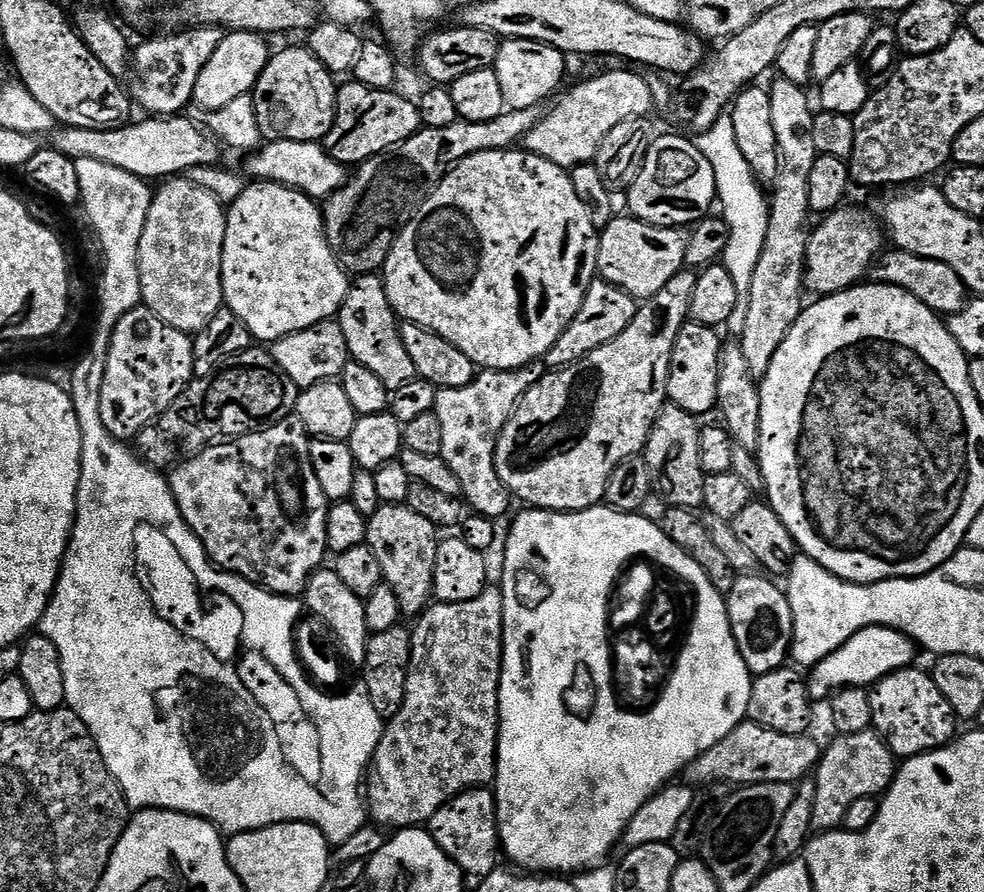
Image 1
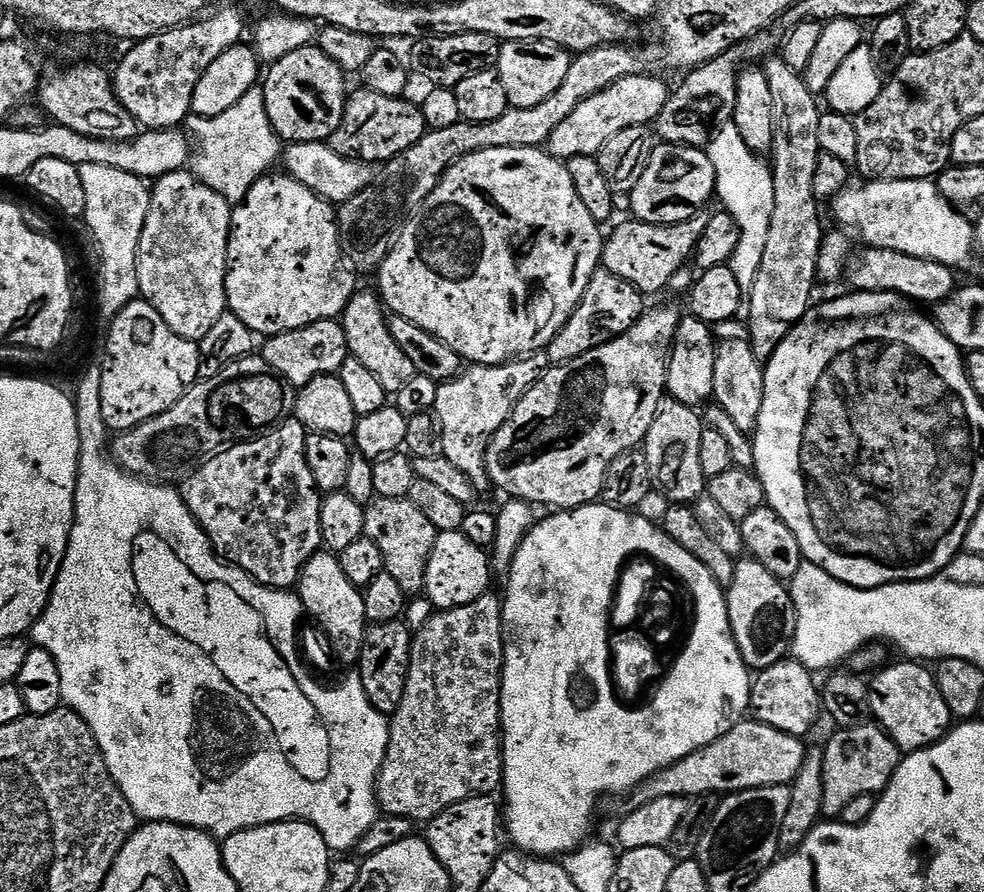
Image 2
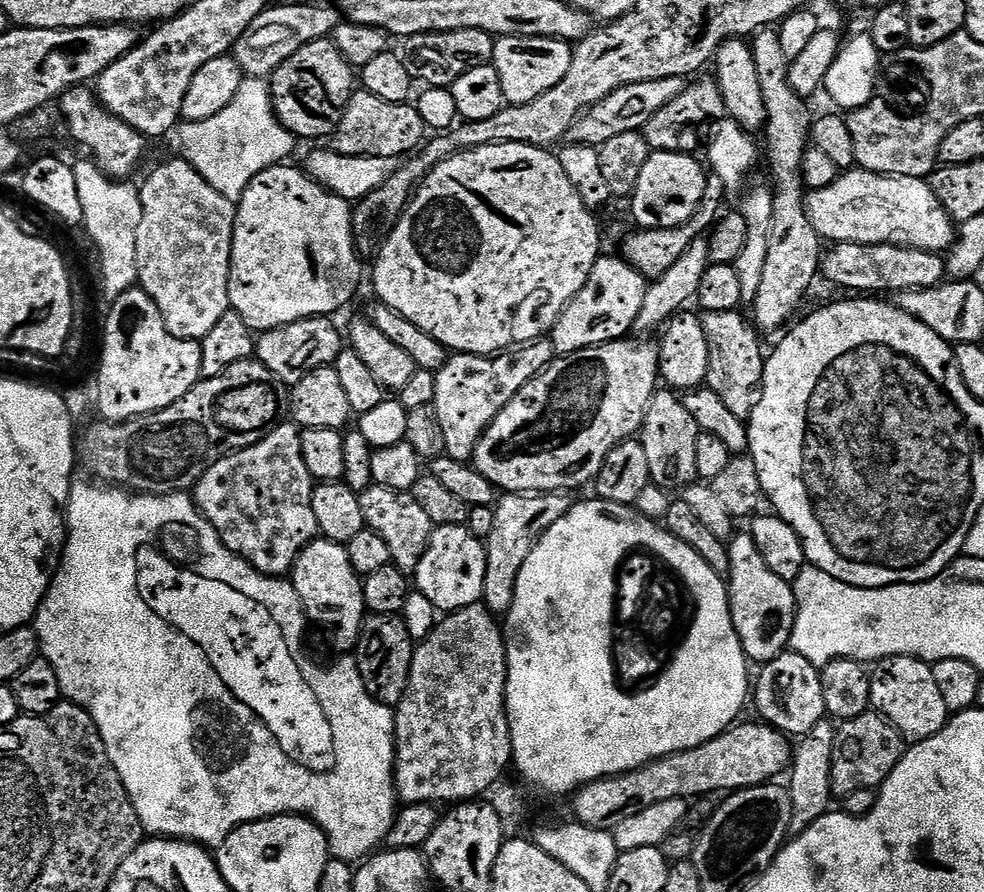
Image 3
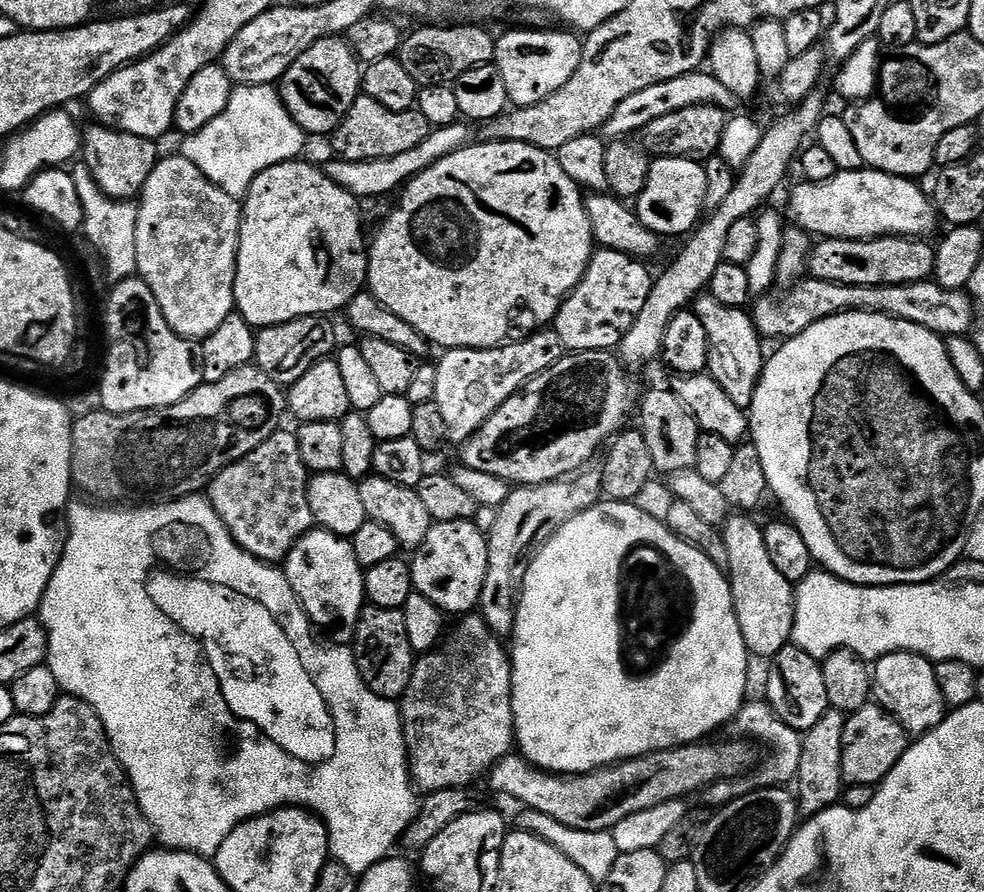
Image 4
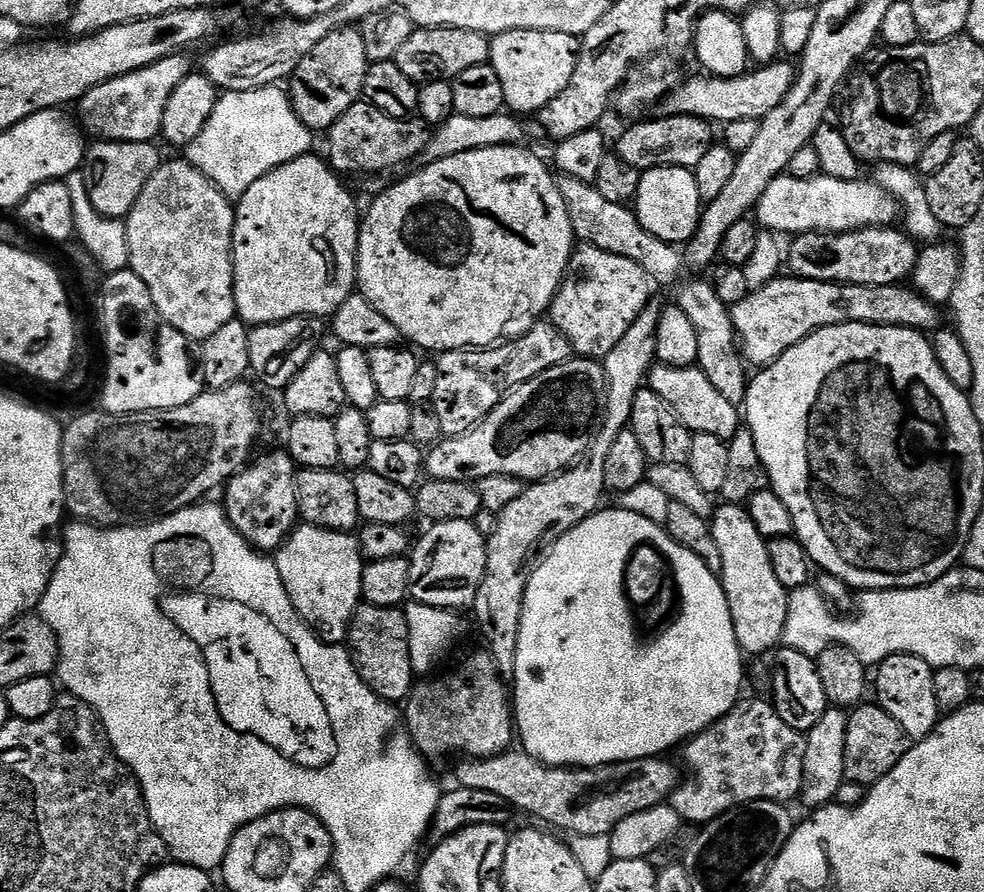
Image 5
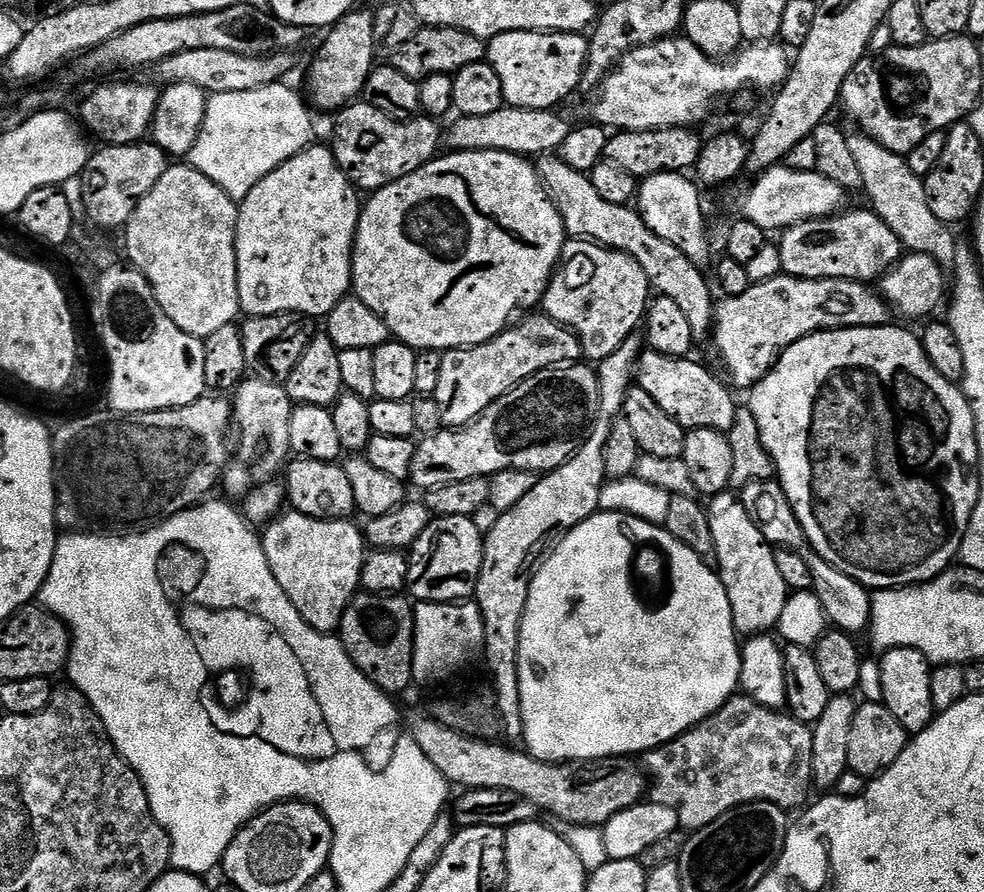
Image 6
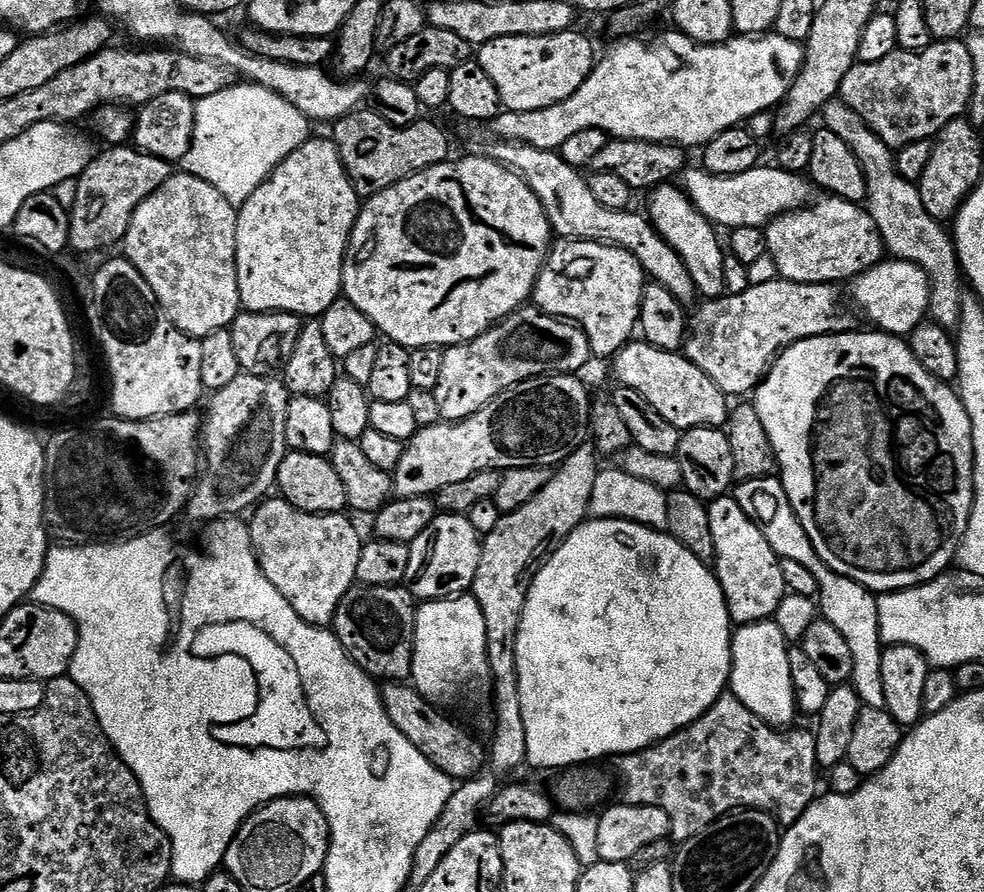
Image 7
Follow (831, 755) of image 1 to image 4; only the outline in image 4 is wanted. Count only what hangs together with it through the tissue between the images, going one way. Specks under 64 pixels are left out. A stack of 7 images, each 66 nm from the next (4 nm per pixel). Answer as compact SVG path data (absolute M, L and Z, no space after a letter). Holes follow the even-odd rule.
M875 702L862 705L844 721L842 730L842 774L845 785L878 786L898 766L902 754L908 749L910 737L901 724L887 710Z

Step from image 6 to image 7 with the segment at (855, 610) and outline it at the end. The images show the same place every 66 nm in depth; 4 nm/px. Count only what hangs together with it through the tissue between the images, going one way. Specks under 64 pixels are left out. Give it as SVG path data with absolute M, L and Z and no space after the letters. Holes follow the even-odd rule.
M768 476L764 480L746 480L737 483L734 488L734 499L742 510L746 510L746 518L760 525L766 542L770 542L770 550L774 554L790 562L799 562L806 566L810 574L814 574L818 589L818 612L830 626L837 628L850 645L850 654L858 662L868 660L882 648L880 639L880 623L878 622L877 593L866 586L854 582L854 578L846 578L838 574L814 550L814 542L810 542L810 534L806 534L806 526L798 522L798 514L794 514L794 506L790 506L790 498L786 494L784 484L776 476Z

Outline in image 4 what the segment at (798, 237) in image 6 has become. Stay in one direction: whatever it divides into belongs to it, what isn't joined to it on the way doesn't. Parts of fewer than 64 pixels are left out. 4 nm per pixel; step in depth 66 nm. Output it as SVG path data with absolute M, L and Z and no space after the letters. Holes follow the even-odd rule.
M880 236L877 240L821 239L811 245L806 272L811 279L846 286L916 284L933 275L935 261L935 247L920 238Z

